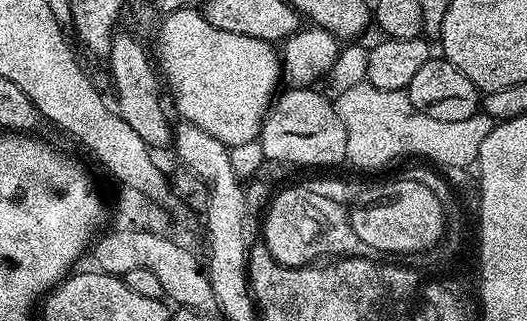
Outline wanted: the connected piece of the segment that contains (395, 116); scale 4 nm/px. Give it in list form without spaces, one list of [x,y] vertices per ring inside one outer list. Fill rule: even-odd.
[[[367,80],[340,94],[334,105],[346,128],[347,161],[353,162],[360,170],[376,170],[407,154],[429,158],[429,163],[440,168],[468,166],[471,162],[473,165],[494,125],[491,116],[483,112],[466,120],[434,120],[434,116],[418,112],[405,91],[386,92],[386,88],[374,88],[374,84]]]

